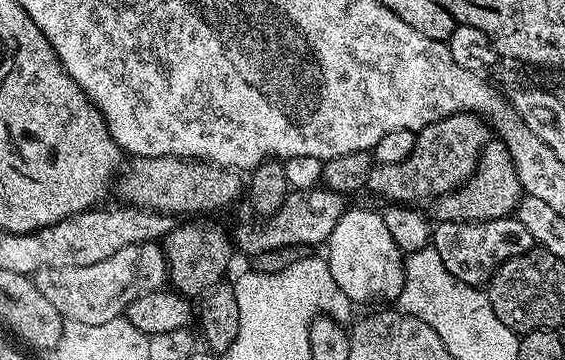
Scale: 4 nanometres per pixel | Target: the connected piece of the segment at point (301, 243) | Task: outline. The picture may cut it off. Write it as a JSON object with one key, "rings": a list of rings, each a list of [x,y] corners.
{"rings":[[[318,185],[309,190],[290,190],[279,213],[262,218],[257,223],[241,223],[235,231],[235,247],[238,252],[246,251],[249,257],[284,247],[312,248],[312,243],[324,244],[331,237],[335,225],[344,217],[347,208],[346,196],[340,191],[330,191]]]}

